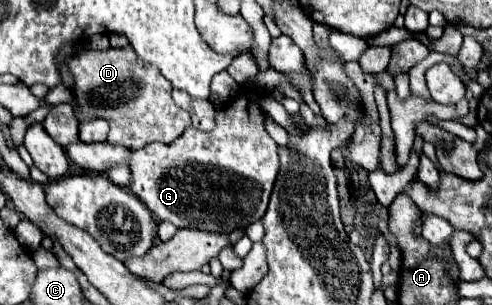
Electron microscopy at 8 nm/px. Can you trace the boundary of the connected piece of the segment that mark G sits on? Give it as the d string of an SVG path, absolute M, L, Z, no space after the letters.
M247 87L247 93L239 93L225 109L215 113L215 129L205 133L189 127L173 143L149 143L143 149L131 151L129 171L131 183L127 185L147 209L161 221L171 221L175 227L193 227L203 231L235 231L259 221L273 191L273 183L279 171L279 145L269 137L265 129L267 113L263 111L263 97L257 89Z

